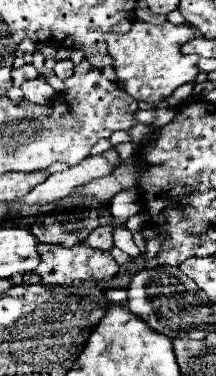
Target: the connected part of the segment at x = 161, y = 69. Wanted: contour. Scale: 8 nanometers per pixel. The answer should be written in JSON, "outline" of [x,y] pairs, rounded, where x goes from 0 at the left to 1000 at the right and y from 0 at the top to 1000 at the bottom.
{"outline":[[[644,53],[616,59],[588,90],[486,90],[486,112],[532,181],[523,218],[597,255],[616,255],[634,271],[681,271],[708,282],[782,261],[810,245],[810,234],[829,234],[838,223],[866,223],[866,218],[903,223],[921,197],[921,181],[912,181],[921,154],[838,144],[838,117],[875,112],[894,90],[903,90],[903,74],[875,64],[801,69],[764,59],[727,69],[727,64],[681,64]]]}

